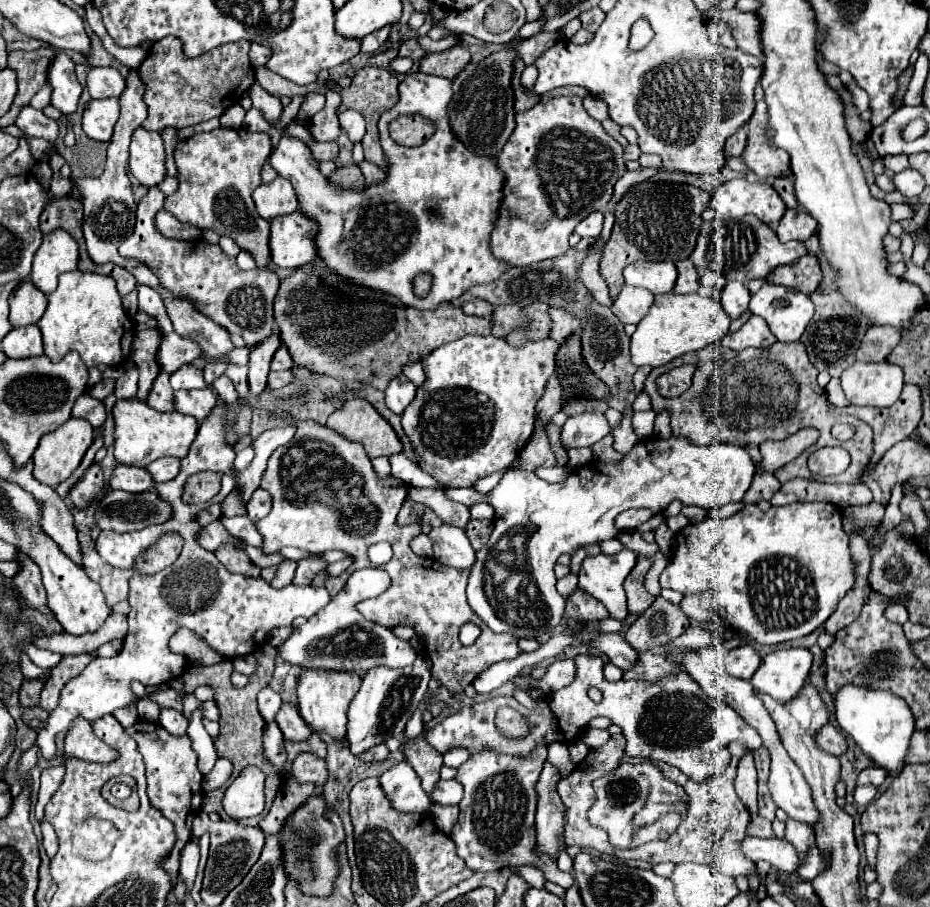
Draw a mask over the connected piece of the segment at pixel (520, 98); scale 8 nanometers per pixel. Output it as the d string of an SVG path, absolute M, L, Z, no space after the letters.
M521 60L515 62L515 76L513 76L513 88L515 88L515 110L521 112L521 110L527 110L531 106L535 106L539 102L537 96L529 96L525 86L521 84L521 72L525 70L525 64Z

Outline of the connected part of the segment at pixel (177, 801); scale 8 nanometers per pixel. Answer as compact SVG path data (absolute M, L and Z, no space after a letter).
M137 720L131 728L127 728L127 734L137 740L139 750L143 754L143 760L147 766L147 794L151 798L151 804L175 824L177 842L171 856L163 862L163 868L171 874L173 884L175 884L175 878L179 872L179 850L191 840L191 822L195 814L201 810L203 776L197 770L197 754L193 752L191 738L187 734L181 738L175 738L173 734L167 734L167 730L163 730L163 726L155 722Z

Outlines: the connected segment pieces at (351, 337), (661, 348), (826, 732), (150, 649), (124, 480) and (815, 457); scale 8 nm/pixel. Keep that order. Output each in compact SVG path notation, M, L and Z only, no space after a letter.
M311 264L299 268L293 276L285 278L275 296L275 324L281 332L281 342L289 348L295 362L329 376L335 376L343 382L359 380L363 384L371 384L377 390L385 390L391 378L403 374L403 366L407 362L421 362L431 350L439 346L459 340L469 334L489 336L491 320L479 316L467 316L459 306L443 304L437 310L417 310L417 308L395 308L387 304L345 304L339 302L327 288L321 286L319 278L309 272Z
M675 292L655 296L649 314L637 324L637 330L631 336L631 362L637 368L663 366L683 354L697 352L707 344L719 342L729 332L729 324L731 318L713 298L703 298L699 294L679 296Z
M827 724L817 734L817 746L835 756L841 756L843 752L847 752L847 738L839 732L839 728L835 728L833 724Z
M219 398L219 406L211 410L209 418L205 418L199 426L197 438L189 450L189 454L181 460L181 472L175 480L157 484L157 492L163 500L167 500L173 506L173 518L159 526L149 526L139 532L127 532L127 534L107 534L101 532L97 538L97 552L113 566L119 568L131 568L137 558L145 552L147 546L157 542L163 534L179 534L183 538L183 550L179 558L165 570L155 572L151 576L147 574L133 574L131 576L131 612L129 612L129 632L125 636L123 648L113 658L95 658L77 678L67 682L67 686L61 692L61 700L55 712L47 718L47 728L39 732L37 746L41 748L41 756L51 762L55 758L55 734L57 732L69 732L71 724L77 718L85 718L89 724L93 724L97 718L111 714L113 710L125 708L131 702L139 700L137 694L131 690L131 682L139 680L143 686L157 686L165 684L177 676L183 674L187 666L187 658L181 654L173 654L169 650L169 638L179 628L189 628L205 638L205 642L219 652L223 658L237 658L253 654L259 646L267 642L267 634L273 628L279 626L291 626L291 622L297 616L311 618L317 614L327 602L331 600L329 592L325 588L315 586L285 586L281 590L271 588L263 578L247 578L241 574L231 574L213 552L203 550L195 542L195 534L201 530L201 526L193 520L195 514L201 510L195 504L183 502L183 486L185 480L197 472L211 470L221 472L221 490L217 496L213 496L211 502L223 502L227 494L235 488L235 452L231 444L227 442L225 434L227 424L227 404Z
M119 464L113 470L109 484L113 490L127 490L127 492L143 492L143 490L155 488L155 480L145 468L123 466L123 464Z
M821 448L809 456L809 470L813 475L839 475L849 467L850 462L845 448Z

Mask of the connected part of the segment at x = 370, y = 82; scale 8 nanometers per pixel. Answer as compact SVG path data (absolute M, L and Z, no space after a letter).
M363 66L355 72L353 76L353 82L349 88L341 88L337 86L337 92L341 94L341 100L347 108L353 108L353 110L359 110L363 116L365 116L366 121L366 132L363 136L363 148L365 148L365 160L381 166L383 170L387 170L387 160L385 160L385 154L381 150L381 144L379 144L379 134L377 134L377 122L379 122L379 116L393 108L395 100L399 98L399 92L397 92L397 78L385 70L385 68L379 68L379 66Z

